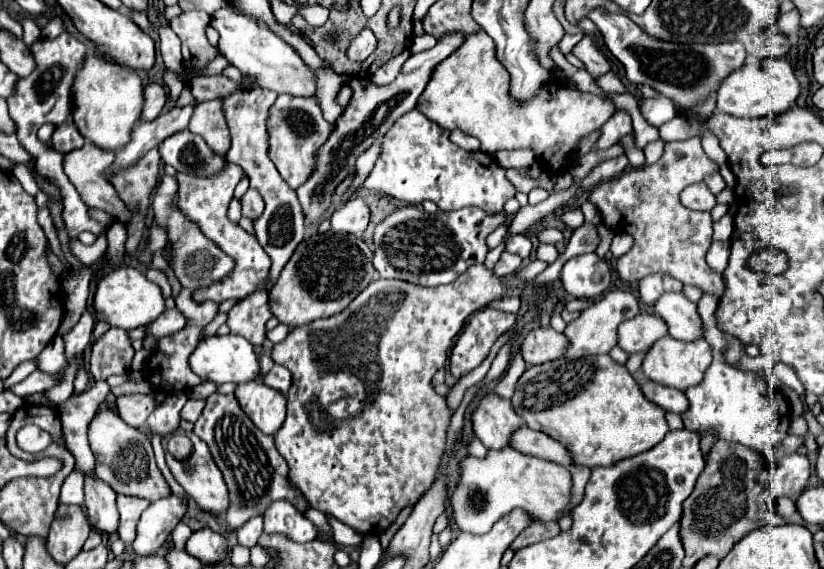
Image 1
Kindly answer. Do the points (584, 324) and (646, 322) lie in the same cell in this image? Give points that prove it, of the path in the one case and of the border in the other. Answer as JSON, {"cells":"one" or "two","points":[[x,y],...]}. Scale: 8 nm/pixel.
{"cells":"two","points":[[617,345],[618,326],[623,321],[629,320],[630,318],[636,316],[636,314],[641,313],[643,309]]}

